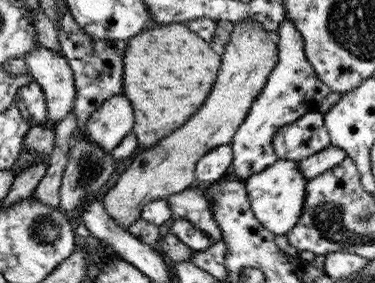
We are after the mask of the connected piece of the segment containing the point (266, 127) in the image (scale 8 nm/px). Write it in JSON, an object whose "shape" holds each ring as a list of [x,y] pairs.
{"shape":[[[289,20],[280,23],[275,36],[274,40],[278,47],[277,63],[230,143],[232,167],[229,176],[241,181],[267,169],[278,160],[273,147],[273,138],[280,127],[293,123],[306,113],[317,112],[319,103],[331,93],[329,87],[317,77],[313,66],[307,61],[304,39],[293,23]]]}

